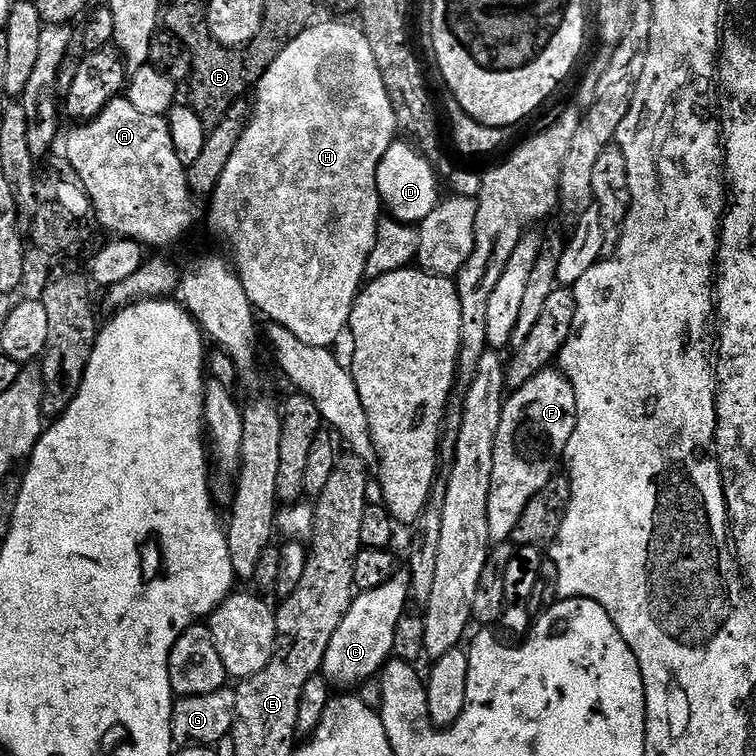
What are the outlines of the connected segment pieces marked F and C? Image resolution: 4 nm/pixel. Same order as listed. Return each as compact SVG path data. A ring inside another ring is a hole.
M559 370L535 374L521 389L505 399L502 418L498 422L498 434L494 438L494 474L490 474L490 502L486 506L488 539L493 545L511 541L518 526L518 518L522 518L522 510L526 510L534 494L538 494L538 490L542 490L542 486L546 486L546 482L557 475L558 461L563 457L577 422L578 398L574 398L574 388Z
M406 568L397 569L390 582L353 597L350 610L330 638L326 654L323 655L320 675L330 689L336 692L355 691L383 669L393 655L394 634L398 622L407 613L406 606L410 604L410 599L410 576Z

